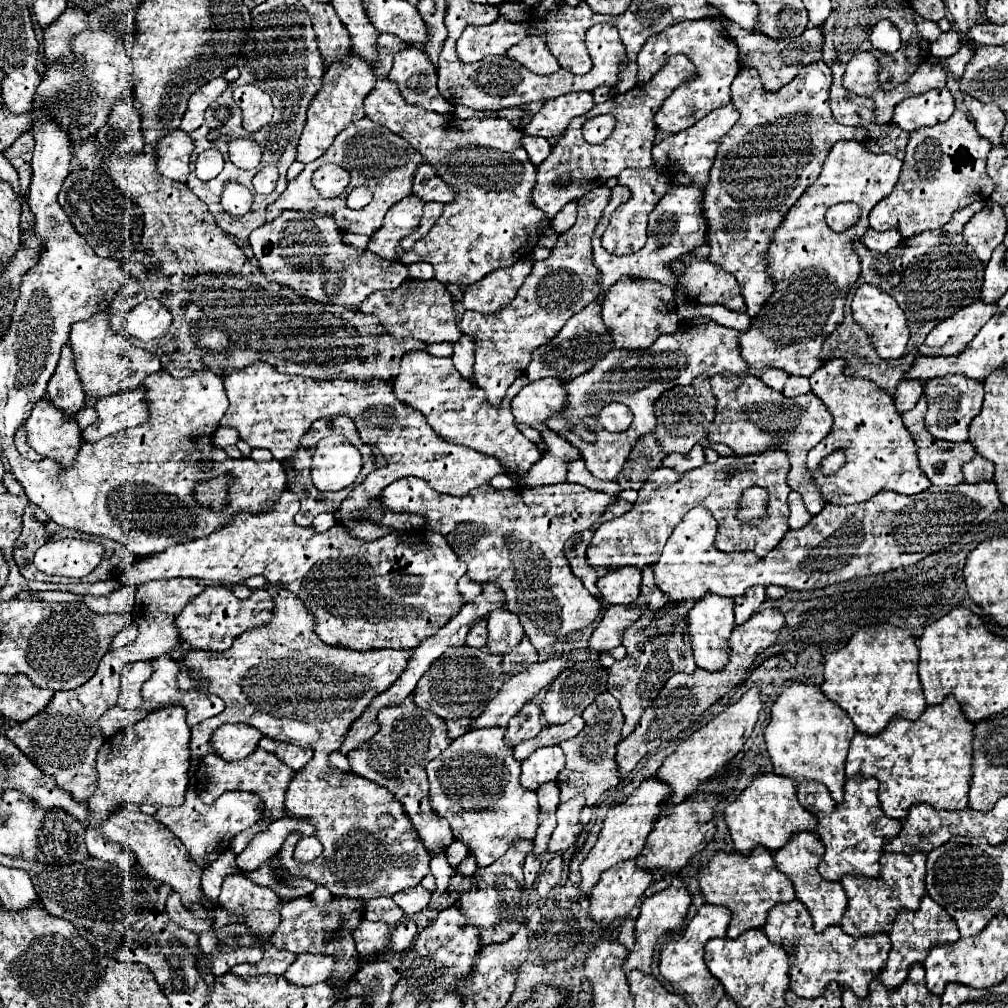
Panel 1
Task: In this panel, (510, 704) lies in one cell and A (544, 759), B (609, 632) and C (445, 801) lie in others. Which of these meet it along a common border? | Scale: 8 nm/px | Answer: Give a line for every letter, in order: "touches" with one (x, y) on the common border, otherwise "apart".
A: apart
B: touches (592, 650)
C: touches (487, 727)

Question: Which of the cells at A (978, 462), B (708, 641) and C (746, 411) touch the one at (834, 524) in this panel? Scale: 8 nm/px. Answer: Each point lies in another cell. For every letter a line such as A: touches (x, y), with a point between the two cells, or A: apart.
A: touches (977, 482)
B: touches (715, 594)
C: touches (819, 511)

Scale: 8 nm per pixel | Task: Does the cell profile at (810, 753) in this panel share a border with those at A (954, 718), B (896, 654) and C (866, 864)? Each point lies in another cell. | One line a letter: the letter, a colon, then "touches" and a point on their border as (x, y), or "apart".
A: touches (847, 753)
B: touches (839, 706)
C: touches (827, 788)

